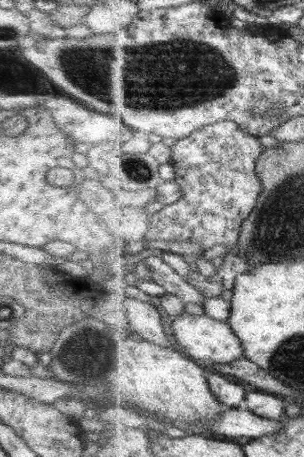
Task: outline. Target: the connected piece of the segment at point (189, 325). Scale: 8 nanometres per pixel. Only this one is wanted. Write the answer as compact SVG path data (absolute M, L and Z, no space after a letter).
M185 311L172 320L171 326L174 334L173 342L183 347L193 361L204 361L209 364L233 364L235 360L246 358L243 342L231 329L231 325L228 322L215 320L207 313L196 315Z

